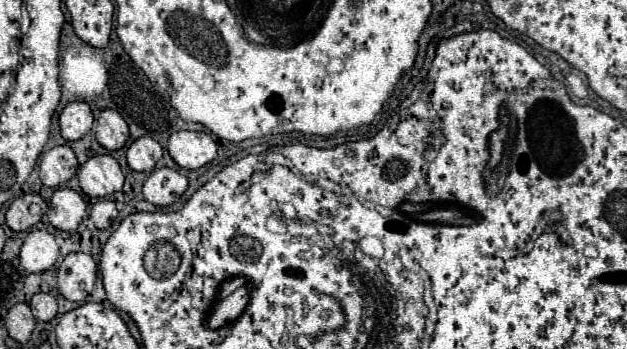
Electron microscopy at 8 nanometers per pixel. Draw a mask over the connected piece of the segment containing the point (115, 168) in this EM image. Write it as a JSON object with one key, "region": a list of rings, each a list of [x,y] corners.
{"region":[[[93,155],[79,169],[79,183],[85,195],[99,199],[121,191],[123,187],[123,171],[121,165],[111,155]]]}

